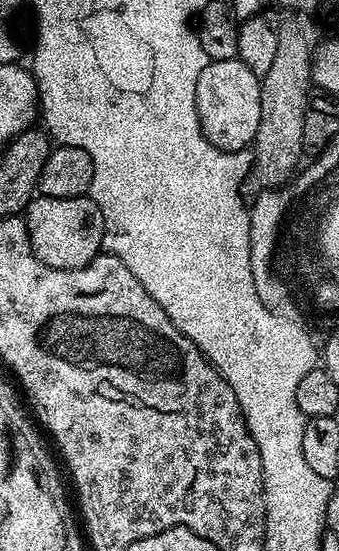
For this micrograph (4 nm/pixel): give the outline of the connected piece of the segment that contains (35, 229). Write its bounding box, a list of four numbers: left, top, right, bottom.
[23,194,105,269]

